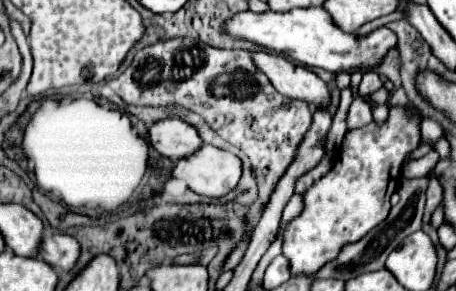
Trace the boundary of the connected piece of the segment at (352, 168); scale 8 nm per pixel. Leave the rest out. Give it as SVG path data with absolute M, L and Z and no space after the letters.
M392 107L390 117L384 125L376 125L374 121L366 127L352 129L346 133L344 143L340 147L340 155L334 167L304 193L304 211L296 217L288 229L284 231L284 255L290 259L292 275L298 273L314 273L328 259L336 257L336 251L348 241L362 239L372 227L382 223L390 211L390 197L398 189L398 177L404 163L404 157L420 145L420 117L414 113L410 119L406 115L406 107Z

